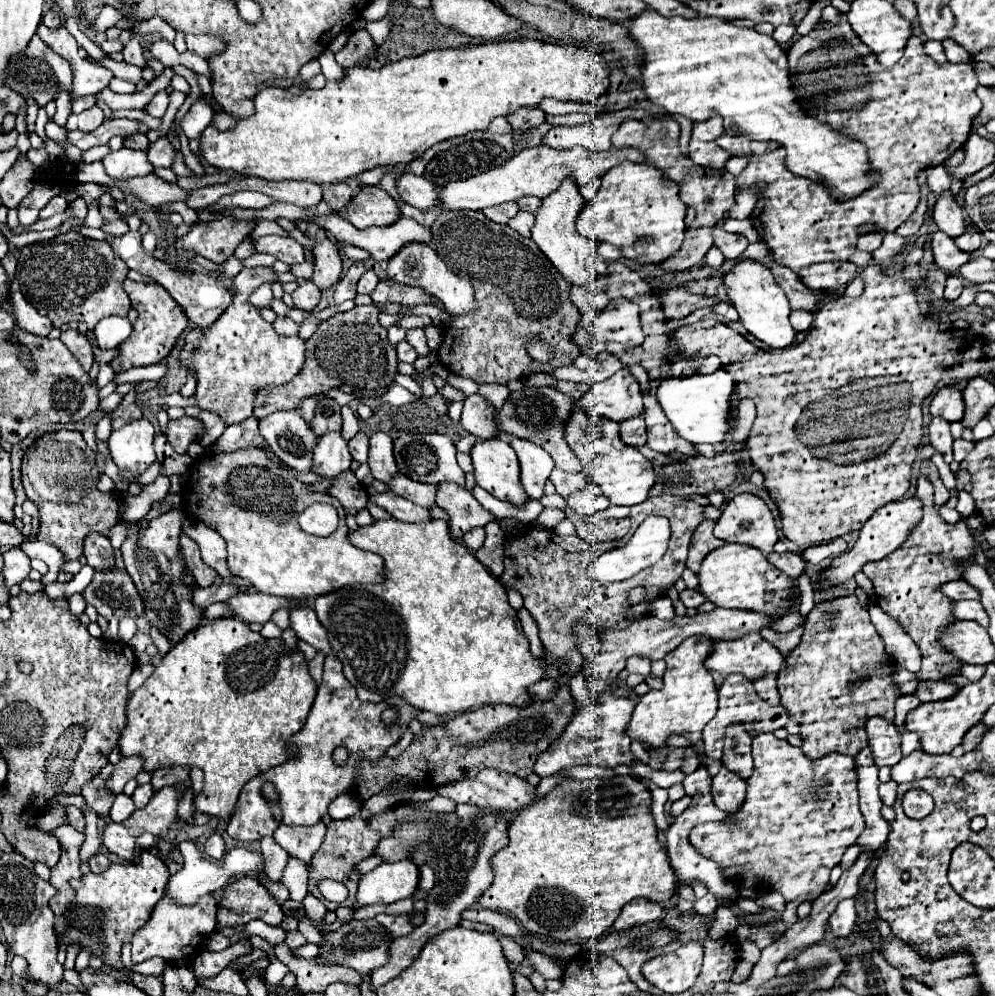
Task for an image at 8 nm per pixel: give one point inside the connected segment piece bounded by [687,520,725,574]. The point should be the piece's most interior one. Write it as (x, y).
(703, 541)

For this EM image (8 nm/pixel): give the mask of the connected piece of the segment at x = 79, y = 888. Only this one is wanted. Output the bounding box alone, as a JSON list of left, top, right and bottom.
[59,850,169,970]

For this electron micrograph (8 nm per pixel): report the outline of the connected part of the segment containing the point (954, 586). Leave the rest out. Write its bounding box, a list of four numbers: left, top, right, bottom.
[941,580,979,600]

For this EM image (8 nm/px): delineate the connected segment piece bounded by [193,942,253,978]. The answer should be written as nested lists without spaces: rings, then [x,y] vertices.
[[[237,942],[229,948],[225,948],[223,952],[201,952],[197,958],[195,958],[195,976],[201,976],[201,978],[207,978],[207,976],[215,976],[219,974],[231,960],[247,954],[249,950],[253,950],[251,942]]]

